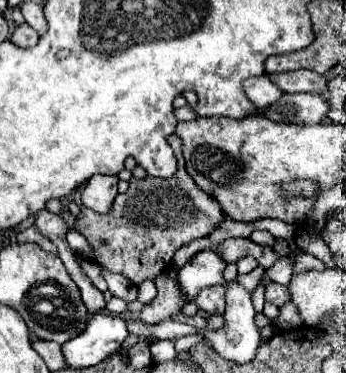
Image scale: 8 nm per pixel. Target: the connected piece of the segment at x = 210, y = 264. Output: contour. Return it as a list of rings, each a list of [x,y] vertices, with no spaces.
[[[214,249],[200,251],[178,271],[178,283],[184,289],[184,293],[188,295],[188,299],[194,301],[200,289],[204,289],[208,285],[224,283],[222,273],[224,273],[226,265],[228,263],[222,261],[222,257],[218,257],[218,253],[214,253]]]

